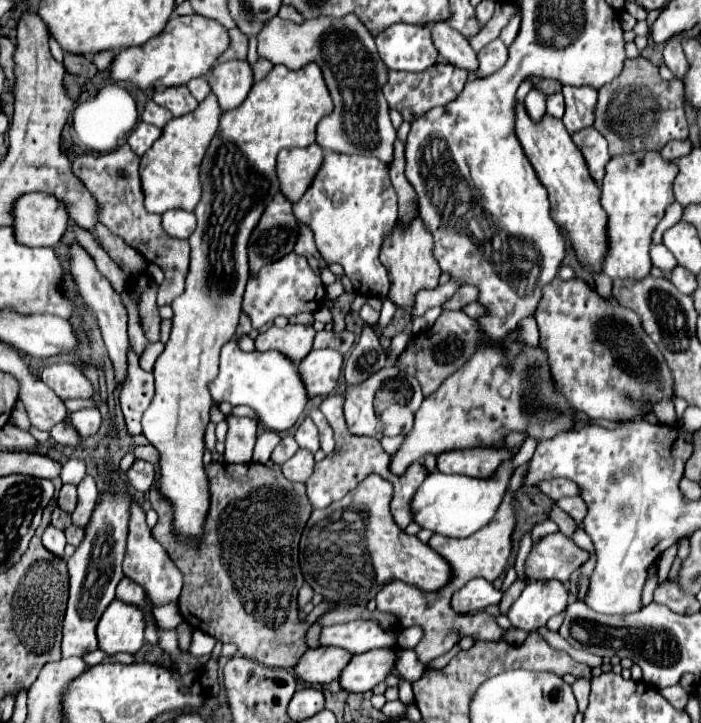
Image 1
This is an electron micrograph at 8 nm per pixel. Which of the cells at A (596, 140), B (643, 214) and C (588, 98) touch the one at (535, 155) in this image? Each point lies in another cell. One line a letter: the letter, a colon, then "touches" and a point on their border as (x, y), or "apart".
A: touches (584, 159)
B: touches (607, 227)
C: touches (565, 127)

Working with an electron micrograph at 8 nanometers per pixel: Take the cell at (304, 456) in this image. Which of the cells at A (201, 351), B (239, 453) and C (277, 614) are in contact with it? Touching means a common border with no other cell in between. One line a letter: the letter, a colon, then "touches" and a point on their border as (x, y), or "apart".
A: apart
B: apart
C: touches (288, 478)

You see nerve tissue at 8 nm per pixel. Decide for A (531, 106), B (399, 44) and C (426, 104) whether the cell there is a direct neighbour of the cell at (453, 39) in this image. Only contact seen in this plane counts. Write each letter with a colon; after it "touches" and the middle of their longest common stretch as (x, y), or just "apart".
A: apart
B: touches (432, 40)
C: touches (457, 67)

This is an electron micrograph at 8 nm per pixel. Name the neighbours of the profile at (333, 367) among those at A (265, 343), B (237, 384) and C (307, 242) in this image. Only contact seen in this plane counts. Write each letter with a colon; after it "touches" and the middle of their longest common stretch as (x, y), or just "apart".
A: touches (304, 356)
B: touches (303, 382)
C: apart

